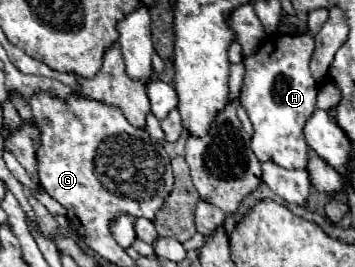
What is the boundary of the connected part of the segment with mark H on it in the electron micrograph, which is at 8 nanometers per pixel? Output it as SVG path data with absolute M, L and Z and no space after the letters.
M279 34L271 36L263 42L263 46L245 62L245 78L241 86L241 104L247 110L249 120L253 122L253 138L251 146L255 156L265 162L271 160L283 168L305 168L309 160L309 148L305 146L301 126L305 124L305 118L313 114L315 110L315 96L317 96L317 82L309 70L309 60L313 56L313 38L307 34L293 36L293 34Z

